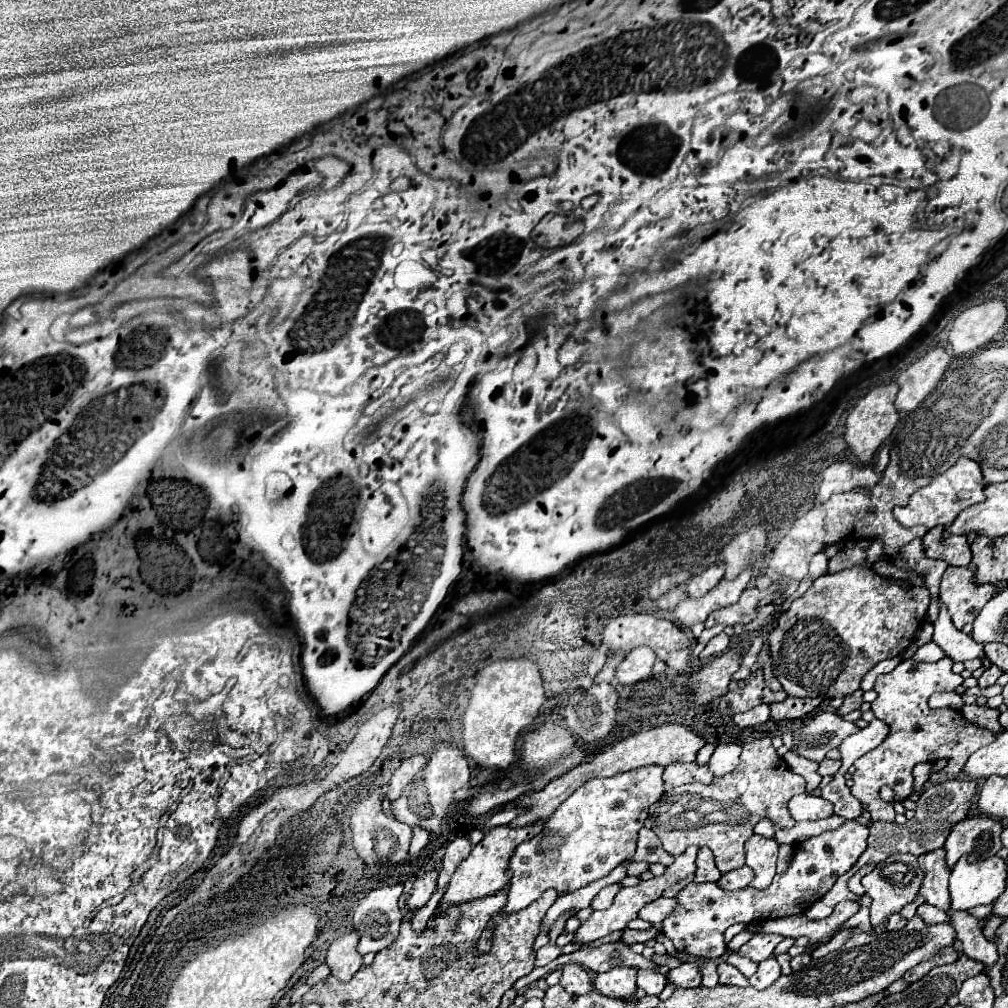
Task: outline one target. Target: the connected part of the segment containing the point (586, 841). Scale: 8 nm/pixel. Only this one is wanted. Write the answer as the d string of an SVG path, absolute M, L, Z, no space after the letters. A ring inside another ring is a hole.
M649 765L639 767L621 775L613 775L609 779L591 779L589 783L581 785L565 803L557 807L557 811L551 815L551 819L545 823L543 831L533 837L531 841L525 841L517 847L513 859L511 859L511 889L507 897L507 905L503 915L521 911L529 903L533 903L543 891L557 889L557 893L563 891L575 891L579 887L589 885L595 879L605 877L609 871L613 871L619 863L623 863L629 855L635 851L637 833L643 827L647 819L649 805L655 803L663 793L663 767L661 765Z

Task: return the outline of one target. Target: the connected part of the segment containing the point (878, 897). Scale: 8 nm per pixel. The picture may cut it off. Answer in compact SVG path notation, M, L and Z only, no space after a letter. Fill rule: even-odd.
M911 853L905 855L893 855L887 861L879 863L869 875L865 875L861 879L865 893L871 897L871 923L879 925L885 917L899 913L903 909L903 905L907 905L909 901L913 901L919 893L923 881L923 869L917 863L917 857Z

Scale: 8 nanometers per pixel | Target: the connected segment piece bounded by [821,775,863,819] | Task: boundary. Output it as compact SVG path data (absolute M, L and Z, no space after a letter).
M837 777L821 789L821 797L829 799L835 807L835 815L845 819L857 819L863 815L863 805L851 795L849 787L845 785L845 777Z

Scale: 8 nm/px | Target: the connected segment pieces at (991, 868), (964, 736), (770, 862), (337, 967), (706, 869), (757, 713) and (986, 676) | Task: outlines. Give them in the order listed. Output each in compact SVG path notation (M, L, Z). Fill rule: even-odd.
M997 855L975 863L961 857L951 869L951 907L965 911L995 901L1005 891L1005 877L1005 861Z
M949 657L935 663L917 663L913 659L901 661L891 673L879 675L875 681L877 699L871 703L875 719L885 721L891 729L887 739L873 751L859 757L853 765L857 771L857 799L869 809L873 821L895 821L893 803L887 803L879 797L879 789L889 785L897 797L907 799L913 791L913 767L917 763L935 763L947 759L947 765L933 773L937 783L957 779L963 771L965 761L983 745L989 745L995 735L989 729L969 723L957 709L931 709L927 699L935 691L955 691L963 677L951 671L953 661Z
M753 835L745 843L745 865L753 869L755 879L749 883L753 889L767 889L775 877L779 845L775 839L765 839L761 835Z
M351 931L329 945L325 963L331 967L331 975L335 975L339 981L349 981L355 975L353 971L361 969L363 965L363 957L357 953L357 943L357 931Z
M701 847L699 855L697 855L697 871L695 871L695 883L709 883L709 881L717 881L721 877L713 853L709 851L709 847Z
M765 703L753 707L751 711L737 713L737 715L733 717L733 721L735 721L739 727L753 727L753 725L765 723L767 719L769 719L769 705L765 705Z
M991 665L989 669L985 669L985 673L979 677L979 687L989 687L995 685L995 681L1003 675L1003 671L997 665Z

